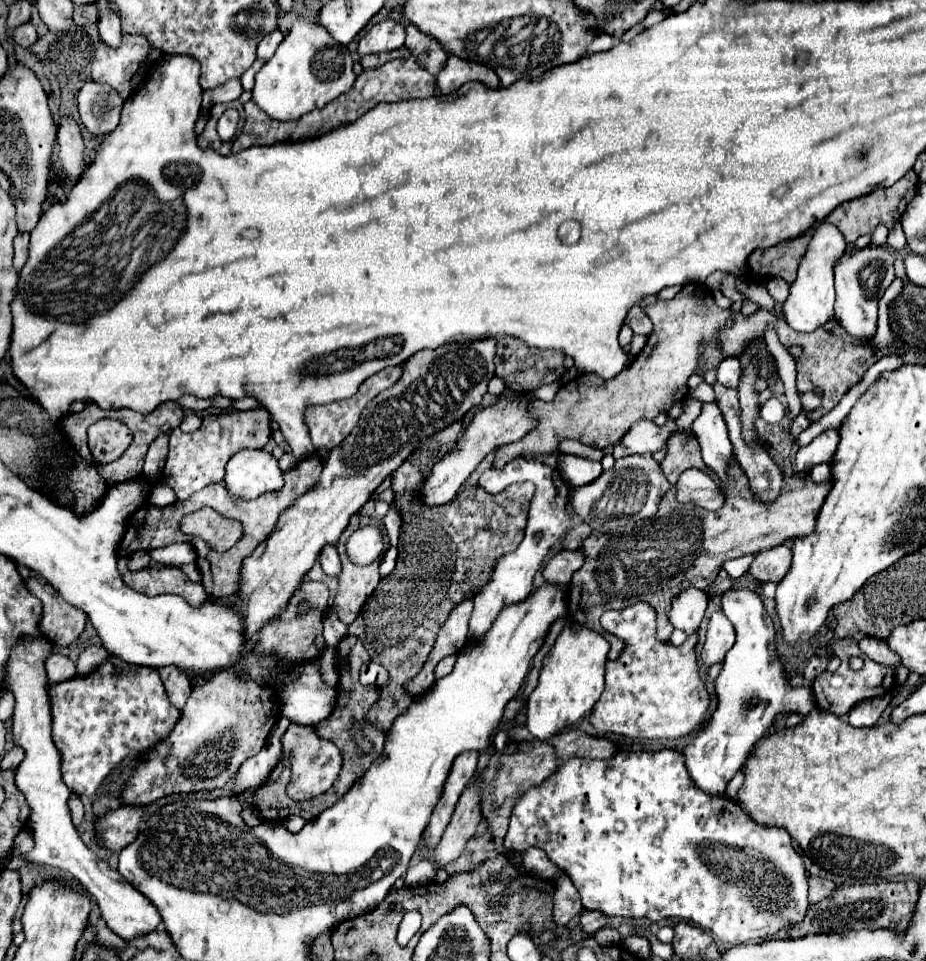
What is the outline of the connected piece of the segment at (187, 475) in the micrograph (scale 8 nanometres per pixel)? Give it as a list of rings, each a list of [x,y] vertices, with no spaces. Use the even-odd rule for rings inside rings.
[[[262,407],[204,417],[202,427],[194,433],[182,433],[176,429],[170,433],[170,453],[162,471],[162,483],[172,487],[176,497],[184,501],[194,491],[220,483],[224,479],[224,465],[234,453],[240,449],[264,449],[264,445],[270,441],[270,435],[268,411]]]

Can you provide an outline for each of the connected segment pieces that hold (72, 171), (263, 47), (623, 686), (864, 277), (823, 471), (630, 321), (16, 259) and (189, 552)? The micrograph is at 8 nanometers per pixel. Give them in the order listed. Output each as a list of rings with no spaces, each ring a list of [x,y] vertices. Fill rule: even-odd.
[[[58,117],[58,159],[62,163],[62,171],[74,181],[84,171],[82,157],[84,143],[78,123],[72,117]]]
[[[280,29],[268,33],[268,35],[258,43],[258,59],[268,61],[268,59],[274,55],[274,51],[278,49],[278,45],[282,43],[282,39],[284,39],[284,35],[282,35]]]
[[[640,601],[620,611],[606,611],[600,617],[605,631],[620,637],[626,647],[616,661],[606,663],[606,687],[602,697],[596,701],[590,713],[590,723],[600,733],[614,733],[624,737],[640,737],[640,739],[678,739],[690,735],[704,723],[704,717],[710,707],[710,697],[706,693],[704,681],[698,675],[696,663],[696,635],[690,635],[682,647],[674,647],[672,643],[660,643],[656,639],[656,611]]]
[[[864,247],[846,251],[834,267],[836,277],[836,319],[854,337],[872,337],[876,333],[878,301],[894,279],[894,253],[888,247]]]
[[[820,463],[820,465],[814,465],[812,471],[810,471],[810,477],[820,483],[820,481],[830,481],[830,465],[828,463]]]
[[[634,305],[634,307],[628,311],[624,323],[626,323],[634,333],[640,333],[640,335],[648,335],[648,333],[652,331],[652,321],[644,315],[644,311],[642,311],[638,305]]]
[[[18,233],[13,241],[13,248],[13,267],[20,271],[22,265],[26,263],[26,253],[28,253],[28,235],[26,235],[26,233]]]
[[[176,543],[176,545],[152,549],[150,557],[158,565],[180,565],[180,563],[194,563],[196,561],[196,551],[190,543]]]

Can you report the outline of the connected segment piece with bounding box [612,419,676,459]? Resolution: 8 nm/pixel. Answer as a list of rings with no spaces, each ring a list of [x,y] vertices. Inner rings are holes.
[[[668,419],[664,427],[656,427],[652,421],[640,421],[634,423],[626,435],[620,439],[620,443],[614,445],[614,459],[626,457],[626,455],[643,454],[646,451],[656,453],[664,447],[668,437],[676,431],[674,419]]]

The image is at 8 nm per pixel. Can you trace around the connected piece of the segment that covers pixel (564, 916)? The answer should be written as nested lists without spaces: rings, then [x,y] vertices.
[[[562,875],[556,881],[556,893],[554,893],[554,911],[552,911],[554,931],[556,927],[562,927],[570,919],[574,919],[580,911],[582,911],[582,903],[578,889],[572,885],[572,879],[568,875]]]

